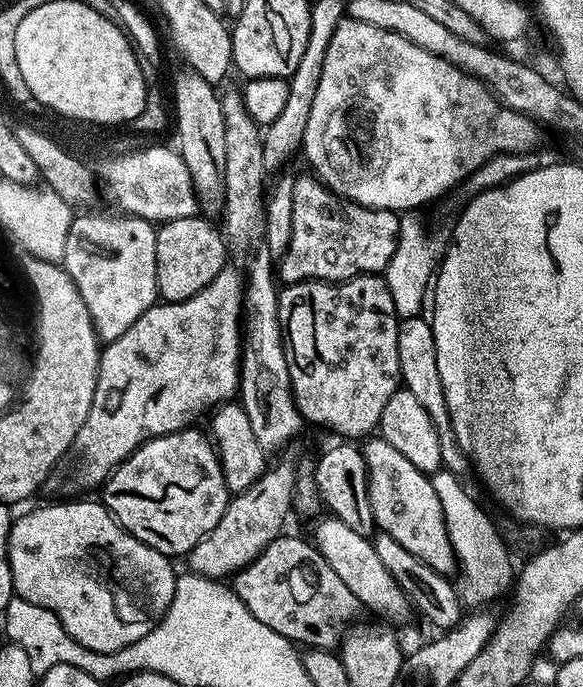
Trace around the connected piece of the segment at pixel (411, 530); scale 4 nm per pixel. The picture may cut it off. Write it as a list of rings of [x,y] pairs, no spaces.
[[[383,438],[365,439],[362,451],[364,465],[368,471],[368,497],[373,525],[379,531],[390,534],[390,538],[395,538],[403,548],[410,550],[414,558],[420,560],[428,556],[426,566],[430,566],[430,562],[436,562],[436,566],[431,564],[430,570],[448,576],[451,568],[453,571],[457,567],[456,551],[454,546],[450,546],[450,538],[436,538],[434,540],[436,544],[432,546],[432,556],[430,550],[426,554],[426,548],[430,546],[430,532],[428,532],[430,526],[444,520],[442,502],[438,502],[438,494],[434,494],[431,475],[418,470],[414,462],[410,462],[400,451],[394,450],[394,446],[390,446],[390,442],[386,442]]]

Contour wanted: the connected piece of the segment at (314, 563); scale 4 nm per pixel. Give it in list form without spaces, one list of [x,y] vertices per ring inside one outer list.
[[[281,534],[274,542],[270,542],[270,546],[266,546],[266,550],[262,550],[262,554],[258,554],[258,558],[254,558],[254,562],[235,573],[231,577],[230,587],[244,603],[246,610],[250,610],[250,614],[254,614],[258,622],[262,622],[262,626],[270,626],[270,630],[282,634],[293,645],[308,644],[309,649],[335,649],[342,634],[339,626],[343,622],[351,623],[356,618],[354,616],[361,612],[362,605],[351,593],[346,582],[335,573],[334,566],[330,566],[330,562],[322,558],[315,543],[308,541],[307,544],[300,536],[288,535]]]

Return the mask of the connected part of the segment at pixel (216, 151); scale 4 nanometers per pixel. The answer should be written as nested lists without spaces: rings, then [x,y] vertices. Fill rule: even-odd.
[[[183,70],[176,76],[170,88],[170,100],[176,103],[174,108],[174,128],[180,157],[190,170],[192,185],[196,191],[199,207],[205,213],[219,213],[224,206],[224,171],[226,170],[225,123],[223,122],[221,97],[217,89],[197,72]]]

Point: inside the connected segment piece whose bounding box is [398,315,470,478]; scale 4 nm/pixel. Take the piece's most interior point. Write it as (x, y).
(418, 360)

